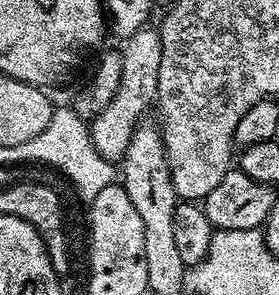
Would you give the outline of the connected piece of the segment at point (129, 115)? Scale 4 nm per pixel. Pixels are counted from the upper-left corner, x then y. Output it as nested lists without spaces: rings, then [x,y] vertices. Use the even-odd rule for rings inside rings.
[[[146,24],[139,32],[120,43],[119,53],[123,64],[123,74],[119,76],[119,90],[111,96],[107,108],[92,115],[88,123],[89,135],[95,144],[95,152],[108,162],[117,164],[124,159],[127,144],[131,144],[131,136],[142,125],[145,109],[150,109],[157,96],[157,81],[159,80],[159,60],[161,59],[160,29]]]

